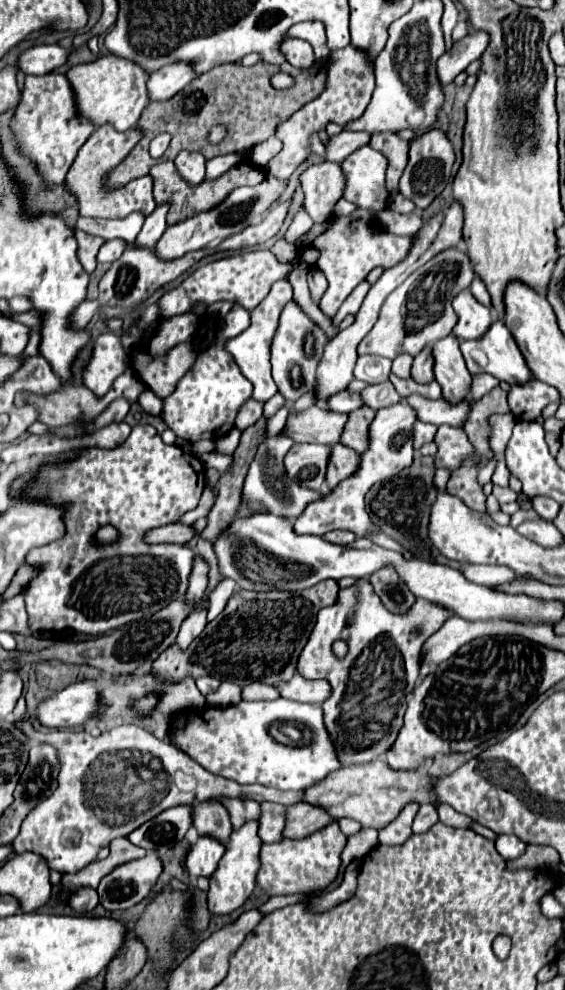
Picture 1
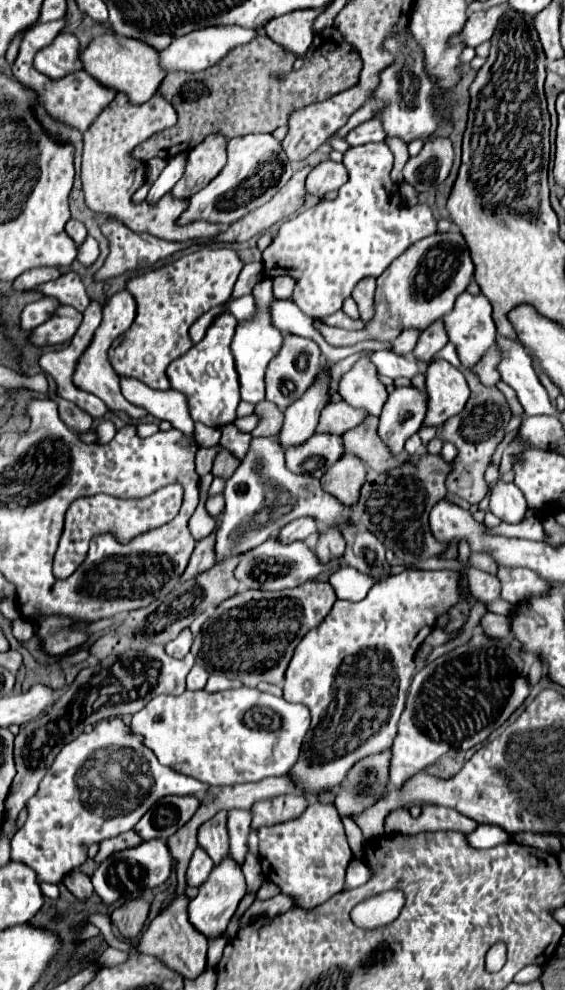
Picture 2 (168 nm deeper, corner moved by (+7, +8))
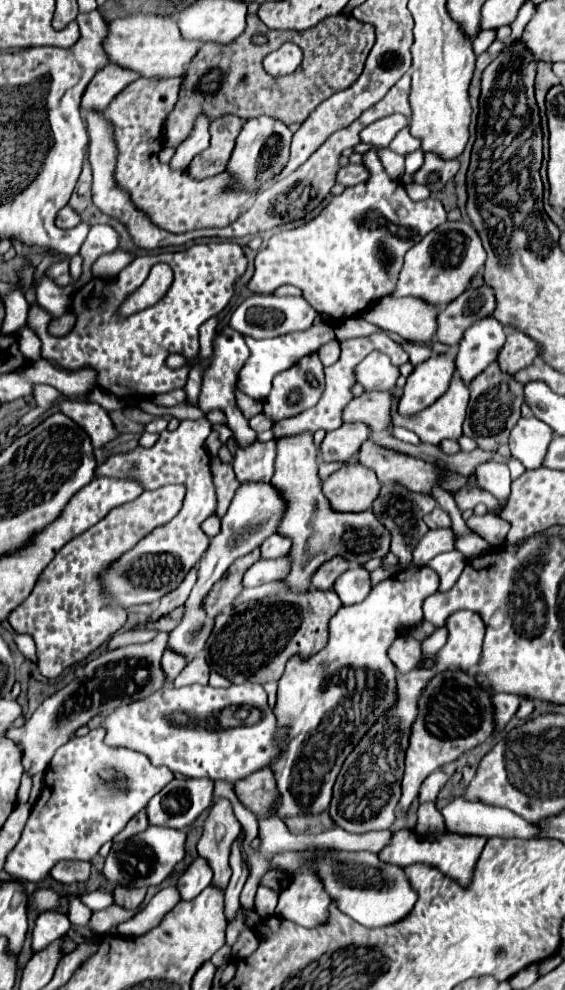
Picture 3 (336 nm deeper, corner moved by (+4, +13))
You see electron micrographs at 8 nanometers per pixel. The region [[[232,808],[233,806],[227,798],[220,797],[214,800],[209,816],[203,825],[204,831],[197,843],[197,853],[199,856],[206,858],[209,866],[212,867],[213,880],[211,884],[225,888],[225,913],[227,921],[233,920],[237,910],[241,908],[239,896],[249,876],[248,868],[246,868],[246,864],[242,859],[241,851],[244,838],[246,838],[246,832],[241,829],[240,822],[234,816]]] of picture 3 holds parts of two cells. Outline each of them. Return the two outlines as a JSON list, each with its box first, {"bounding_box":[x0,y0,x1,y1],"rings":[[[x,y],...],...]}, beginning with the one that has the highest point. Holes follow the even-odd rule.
[{"bounding_box":[197,798,241,888],"rings":[[[227,798],[214,800],[210,813],[203,825],[203,832],[197,843],[197,853],[208,860],[212,867],[211,884],[227,888],[232,868],[229,864],[231,846],[241,831],[240,822],[234,816],[232,804]]]},{"bounding_box":[225,829,249,921],"rings":[[[241,829],[238,833],[238,837],[236,837],[236,840],[231,846],[229,864],[232,868],[232,876],[225,889],[225,913],[227,921],[233,920],[237,910],[241,908],[239,896],[249,876],[248,868],[246,868],[246,864],[242,859],[241,851],[241,846],[245,840],[244,838],[246,838],[246,832],[244,831],[245,830]]]}]

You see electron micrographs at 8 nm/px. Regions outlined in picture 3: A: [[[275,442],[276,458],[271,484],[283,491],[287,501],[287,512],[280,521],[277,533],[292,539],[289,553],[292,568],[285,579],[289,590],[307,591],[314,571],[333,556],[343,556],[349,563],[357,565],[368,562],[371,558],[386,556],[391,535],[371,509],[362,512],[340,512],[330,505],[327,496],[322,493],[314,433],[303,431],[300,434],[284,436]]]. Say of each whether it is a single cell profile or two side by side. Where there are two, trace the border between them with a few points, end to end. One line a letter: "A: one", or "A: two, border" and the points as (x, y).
A: one

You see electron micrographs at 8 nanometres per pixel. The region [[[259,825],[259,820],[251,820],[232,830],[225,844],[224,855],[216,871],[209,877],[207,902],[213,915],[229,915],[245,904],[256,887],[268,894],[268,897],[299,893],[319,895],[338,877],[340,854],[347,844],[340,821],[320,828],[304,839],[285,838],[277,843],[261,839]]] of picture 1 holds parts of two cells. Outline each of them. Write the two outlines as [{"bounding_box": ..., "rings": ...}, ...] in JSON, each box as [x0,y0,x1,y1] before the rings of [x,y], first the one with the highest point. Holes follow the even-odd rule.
[{"bounding_box":[207,820,264,915],"rings":[[[251,820],[238,829],[233,829],[232,834],[225,844],[224,855],[218,862],[218,867],[209,877],[209,890],[207,890],[208,909],[213,915],[229,915],[235,909],[245,904],[255,890],[255,881],[258,870],[262,865],[260,852],[264,839],[259,834],[259,820]]]},{"bounding_box":[255,821,347,897],"rings":[[[340,821],[304,837],[304,839],[285,838],[277,843],[266,841],[260,852],[262,865],[256,876],[255,886],[268,897],[277,895],[315,894],[319,895],[338,877],[340,854],[347,844],[347,838],[340,828]]]}]

